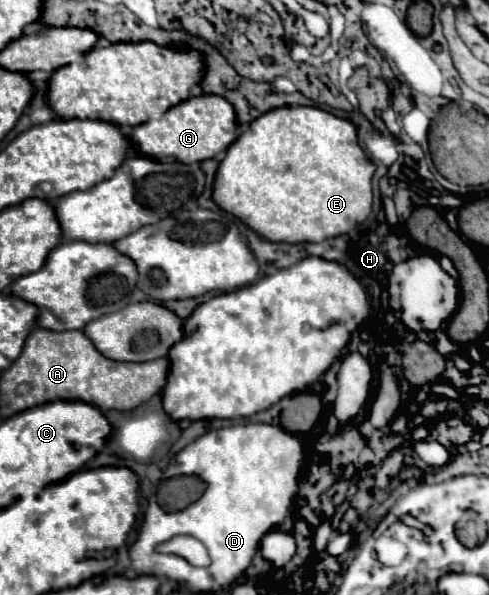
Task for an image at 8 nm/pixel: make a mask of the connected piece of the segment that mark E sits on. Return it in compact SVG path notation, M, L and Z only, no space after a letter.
M281 107L263 113L227 147L215 173L213 201L265 241L319 243L347 233L367 219L373 203L373 171L375 165L363 155L353 123L317 107Z

